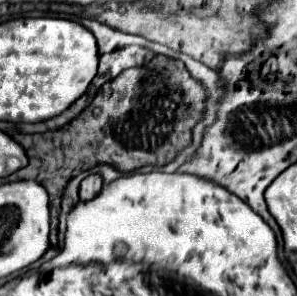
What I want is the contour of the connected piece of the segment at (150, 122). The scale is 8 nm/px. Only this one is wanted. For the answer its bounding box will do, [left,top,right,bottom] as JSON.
[23,55,207,233]

